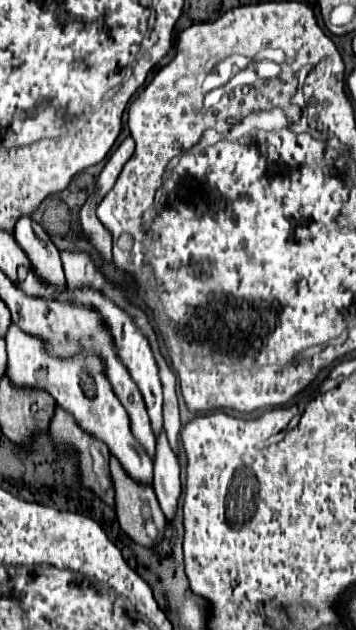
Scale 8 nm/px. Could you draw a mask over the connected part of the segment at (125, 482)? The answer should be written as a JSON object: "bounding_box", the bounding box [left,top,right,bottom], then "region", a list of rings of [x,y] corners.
{"bounding_box":[109,455,165,547],"region":[[[113,455],[109,461],[109,469],[115,487],[115,511],[121,529],[135,543],[151,547],[155,541],[145,531],[143,507],[149,507],[149,515],[159,529],[159,539],[163,537],[163,529],[165,529],[165,515],[157,503],[153,483],[137,483],[135,479],[131,479],[125,473],[125,469],[117,463],[117,459],[113,459]]]}

